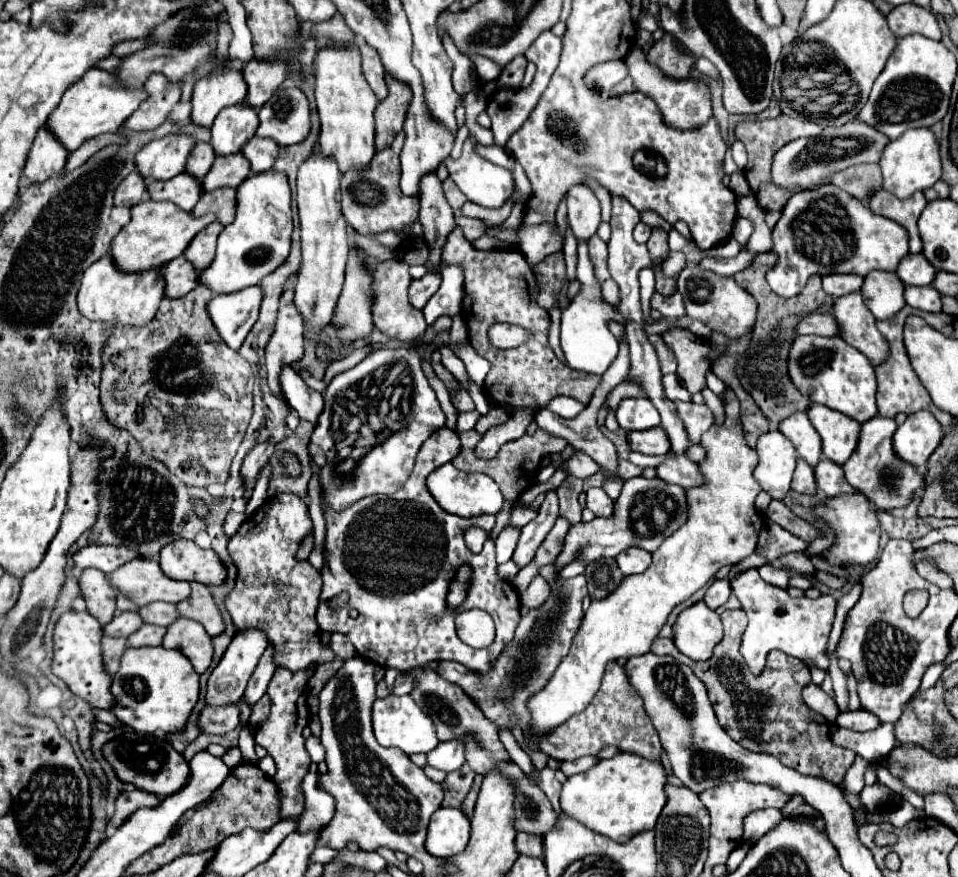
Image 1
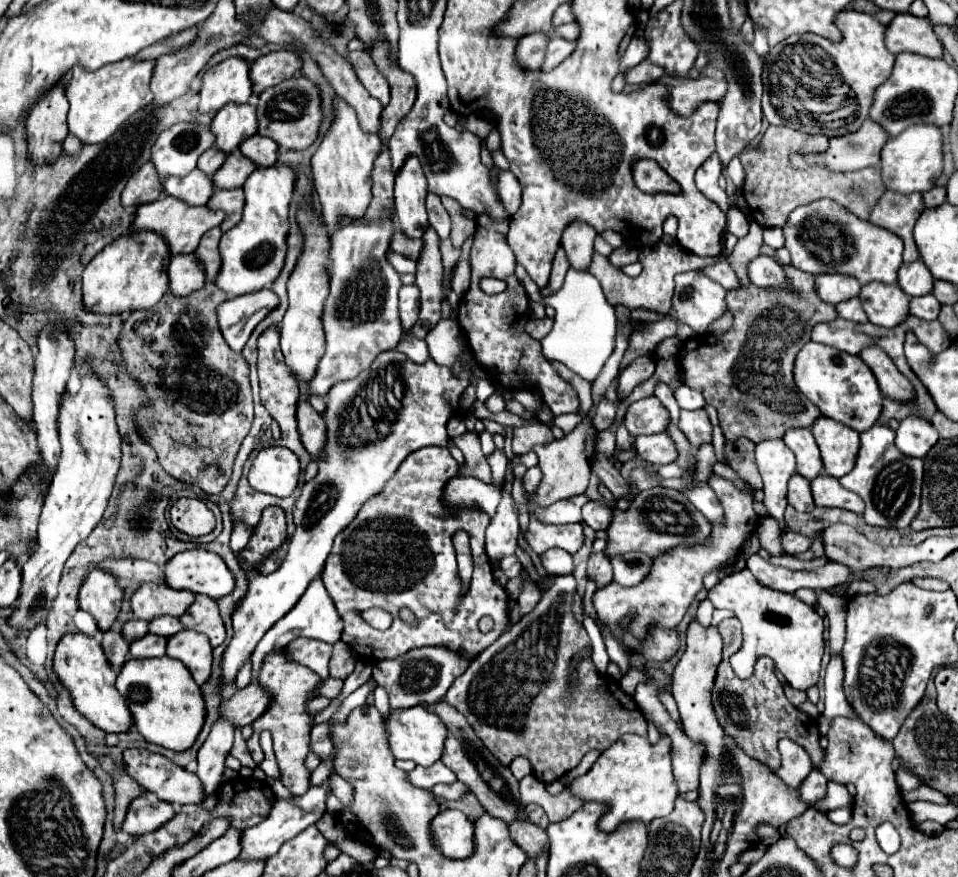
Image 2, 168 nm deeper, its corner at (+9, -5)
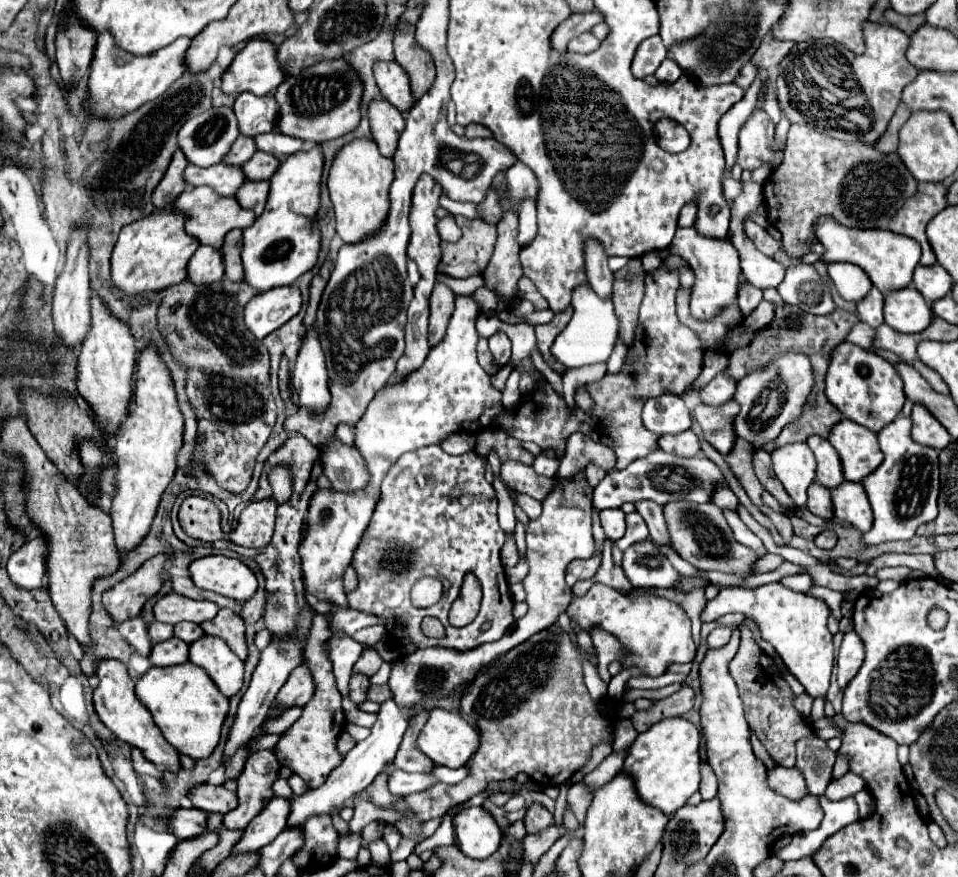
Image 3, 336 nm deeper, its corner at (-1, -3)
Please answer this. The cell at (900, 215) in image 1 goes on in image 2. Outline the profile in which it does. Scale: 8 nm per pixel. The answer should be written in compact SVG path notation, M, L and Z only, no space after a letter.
M887 191L887 195L883 195L877 201L877 205L869 217L869 221L873 225L893 231L895 235L899 235L903 239L903 243L905 243L903 261L907 261L907 263L919 259L919 251L913 241L913 225L923 209L925 209L925 205L923 205L921 193L895 195L893 191Z

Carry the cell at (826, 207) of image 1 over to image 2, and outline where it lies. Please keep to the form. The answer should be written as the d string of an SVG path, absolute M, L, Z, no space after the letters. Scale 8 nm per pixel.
M817 199L815 203L793 209L787 223L783 225L783 235L785 249L789 249L791 253L791 265L811 275L851 275L861 285L867 285L871 281L895 283L897 269L903 263L903 241L897 235L855 217L833 199Z

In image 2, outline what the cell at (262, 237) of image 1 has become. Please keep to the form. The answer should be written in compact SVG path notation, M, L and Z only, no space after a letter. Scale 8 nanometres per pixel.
M273 165L267 169L255 169L243 185L245 207L241 221L223 233L219 241L221 269L215 277L215 285L229 297L247 295L269 287L281 267L287 253L287 231L289 231L289 201L295 183L295 171L285 165Z

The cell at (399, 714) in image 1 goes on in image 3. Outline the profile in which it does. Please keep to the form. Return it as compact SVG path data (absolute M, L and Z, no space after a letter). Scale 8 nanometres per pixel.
M433 711L419 735L419 749L435 763L435 765L443 765L443 767L465 767L469 763L469 759L477 753L479 743L481 743L481 731L479 727L469 725L459 713L439 713Z

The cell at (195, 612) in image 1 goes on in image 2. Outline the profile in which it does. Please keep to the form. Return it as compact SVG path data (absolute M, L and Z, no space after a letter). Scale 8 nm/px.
M195 595L195 601L179 617L185 629L193 629L209 637L211 647L219 647L225 641L225 627L219 617L217 603L207 595Z

